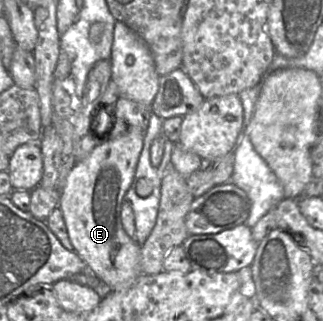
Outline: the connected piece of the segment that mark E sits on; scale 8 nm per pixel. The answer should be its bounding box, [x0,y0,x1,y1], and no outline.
[58,126,144,290]

